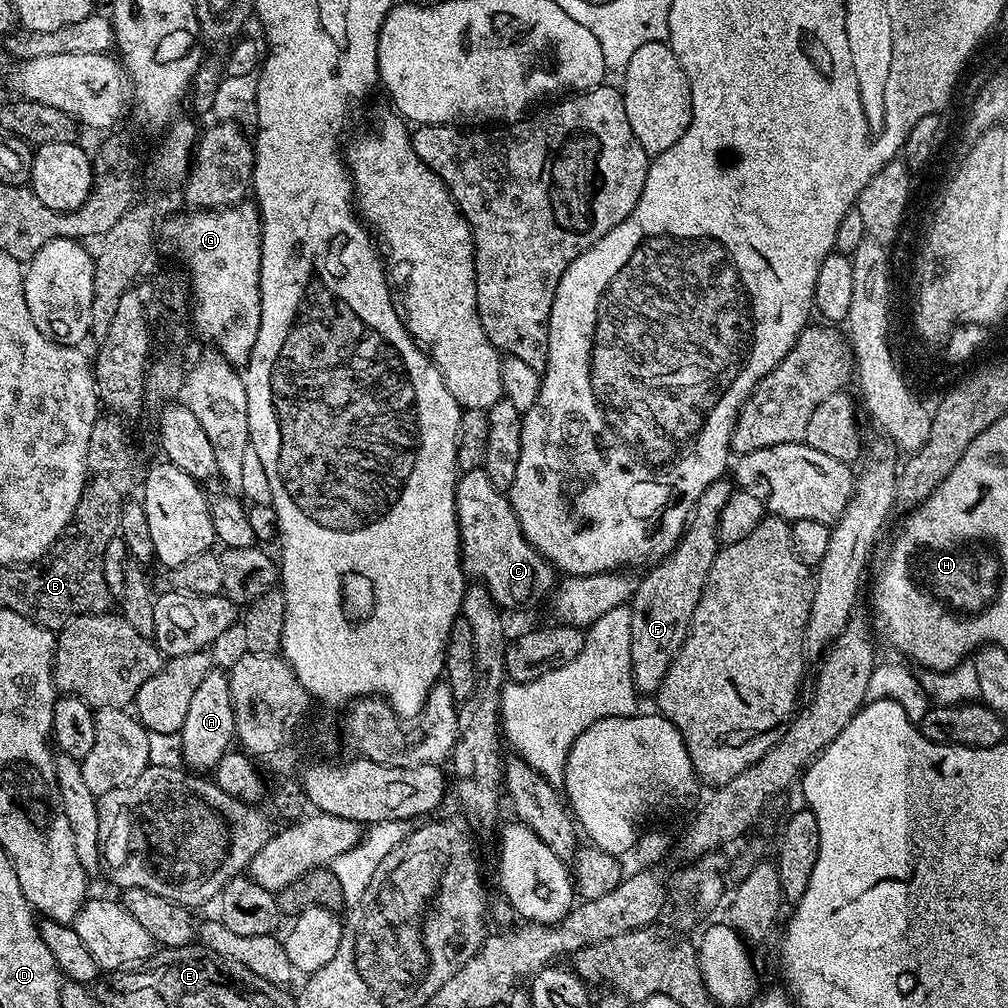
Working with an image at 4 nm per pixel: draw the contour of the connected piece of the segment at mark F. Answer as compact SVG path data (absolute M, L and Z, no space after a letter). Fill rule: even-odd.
M727 479L715 480L704 496L698 498L692 515L684 525L684 532L674 550L663 560L651 565L645 576L639 577L636 592L631 598L632 621L630 622L630 658L632 677L637 693L655 694L666 678L666 670L674 662L678 650L688 636L692 615L708 584L708 575L714 566L714 558L721 550L718 522L726 502L730 502L733 485Z

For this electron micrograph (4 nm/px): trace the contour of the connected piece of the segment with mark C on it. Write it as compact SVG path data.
M483 468L459 473L456 482L456 521L460 531L460 554L465 573L473 581L482 582L501 609L532 608L552 592L558 580L557 569L522 534L522 526L514 514L512 503L506 499L505 493L496 489L494 482L490 482Z

